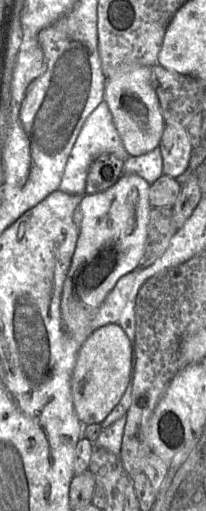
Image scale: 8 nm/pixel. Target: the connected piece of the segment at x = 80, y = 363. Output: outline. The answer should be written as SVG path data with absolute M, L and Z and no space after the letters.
M119 324L93 331L81 346L72 376L72 398L83 424L101 424L121 400L133 369L133 347Z

